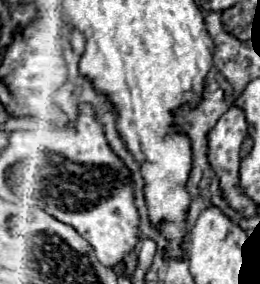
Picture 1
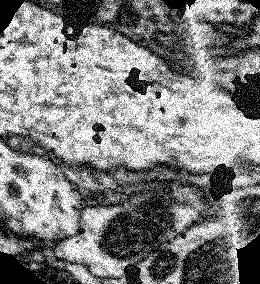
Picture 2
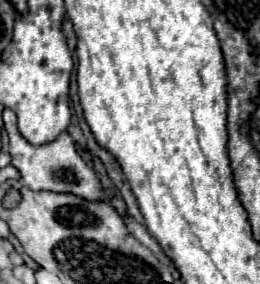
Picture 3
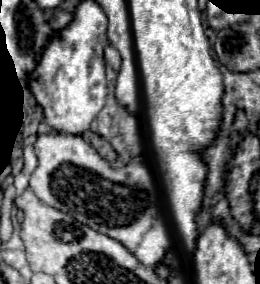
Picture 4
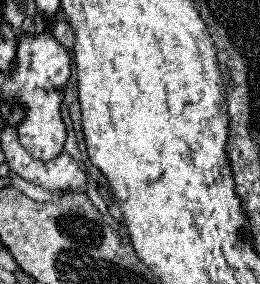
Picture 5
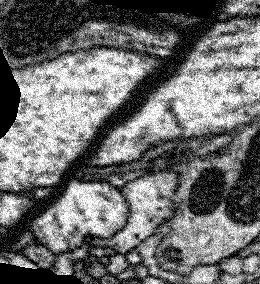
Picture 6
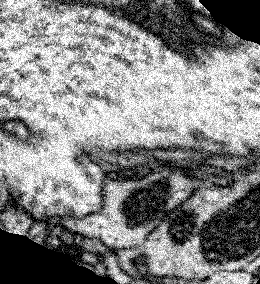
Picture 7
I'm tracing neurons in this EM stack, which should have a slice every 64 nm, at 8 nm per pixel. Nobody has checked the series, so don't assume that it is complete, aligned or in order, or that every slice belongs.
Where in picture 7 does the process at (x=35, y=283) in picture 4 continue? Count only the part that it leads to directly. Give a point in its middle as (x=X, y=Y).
(x=225, y=282)

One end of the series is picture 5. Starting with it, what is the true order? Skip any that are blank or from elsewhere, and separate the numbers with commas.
5, 6, 3, 7, 2, 4, 1

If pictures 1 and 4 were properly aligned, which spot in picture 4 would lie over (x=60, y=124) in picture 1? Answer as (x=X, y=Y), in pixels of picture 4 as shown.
(x=100, y=143)

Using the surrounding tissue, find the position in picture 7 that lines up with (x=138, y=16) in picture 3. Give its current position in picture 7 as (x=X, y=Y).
(x=39, y=64)

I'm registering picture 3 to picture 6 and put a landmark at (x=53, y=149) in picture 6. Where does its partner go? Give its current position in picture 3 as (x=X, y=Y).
(x=113, y=28)

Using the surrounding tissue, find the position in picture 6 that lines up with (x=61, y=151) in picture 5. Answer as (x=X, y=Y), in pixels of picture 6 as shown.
(x=124, y=193)

